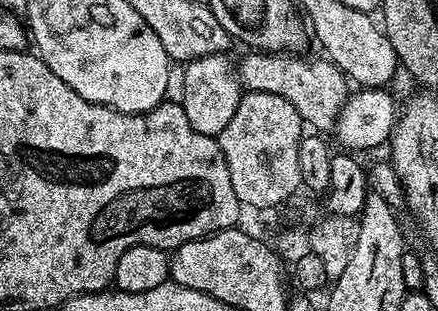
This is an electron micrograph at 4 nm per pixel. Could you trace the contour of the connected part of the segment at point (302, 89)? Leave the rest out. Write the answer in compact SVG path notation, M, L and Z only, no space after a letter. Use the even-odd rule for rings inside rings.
M250 51L249 56L245 56L241 60L241 65L236 65L235 75L241 83L245 92L263 92L265 94L279 94L279 98L287 98L287 102L291 102L291 106L295 106L295 110L299 110L302 121L306 125L309 124L310 129L316 130L318 133L327 134L333 129L333 123L337 120L339 110L345 105L345 98L351 91L351 84L347 77L326 58L320 60L304 60L301 54L284 54L281 52L258 52Z

